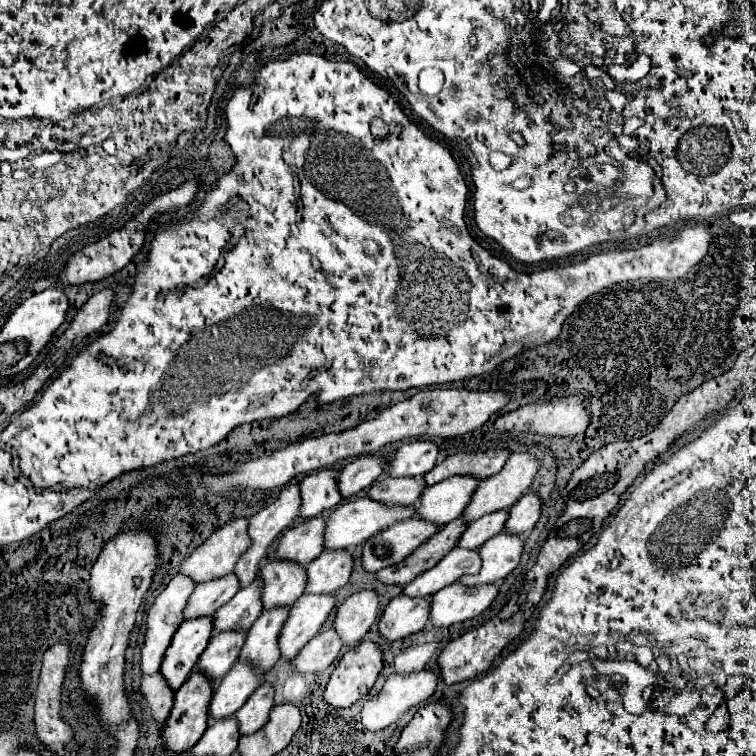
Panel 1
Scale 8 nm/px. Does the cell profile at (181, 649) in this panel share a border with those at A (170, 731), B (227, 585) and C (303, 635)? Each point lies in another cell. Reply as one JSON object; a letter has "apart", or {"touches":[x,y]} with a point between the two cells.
{"A":{"touches":[184,681]},"B":{"touches":[197,618]},"C":"apart"}

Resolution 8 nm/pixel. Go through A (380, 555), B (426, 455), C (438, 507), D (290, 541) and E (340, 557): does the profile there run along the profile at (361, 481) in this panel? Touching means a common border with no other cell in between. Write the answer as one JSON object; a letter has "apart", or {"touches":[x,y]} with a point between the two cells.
{"A":"apart","B":{"touches":[386,464]},"C":"apart","D":"apart","E":"apart"}

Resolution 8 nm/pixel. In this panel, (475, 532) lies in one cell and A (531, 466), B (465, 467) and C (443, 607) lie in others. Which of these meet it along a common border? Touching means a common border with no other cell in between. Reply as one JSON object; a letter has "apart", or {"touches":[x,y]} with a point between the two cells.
{"A":{"touches":[485,514]},"B":"apart","C":"apart"}

